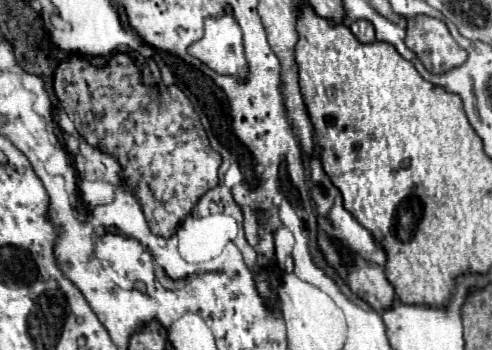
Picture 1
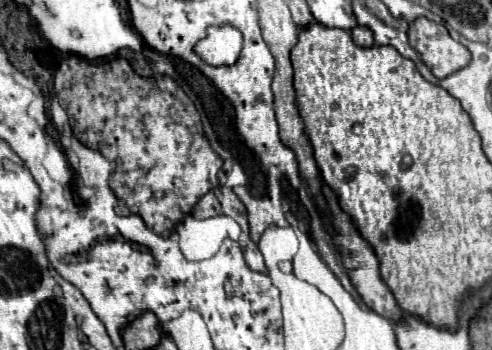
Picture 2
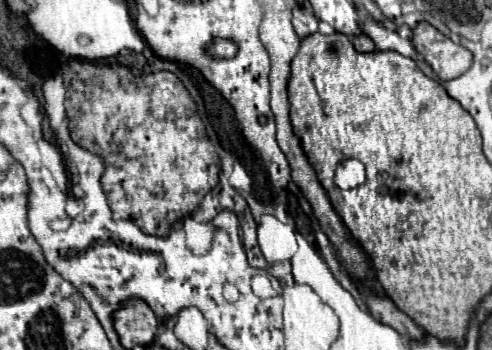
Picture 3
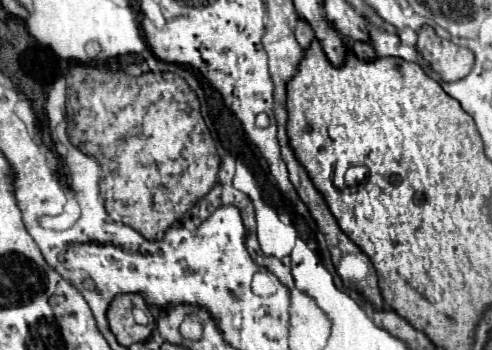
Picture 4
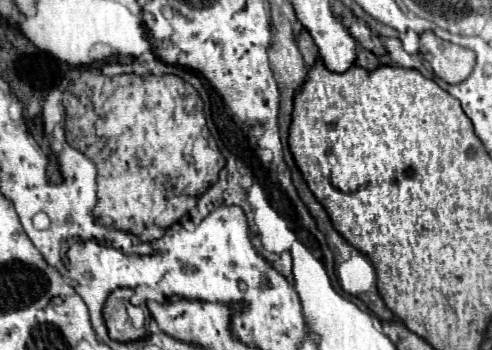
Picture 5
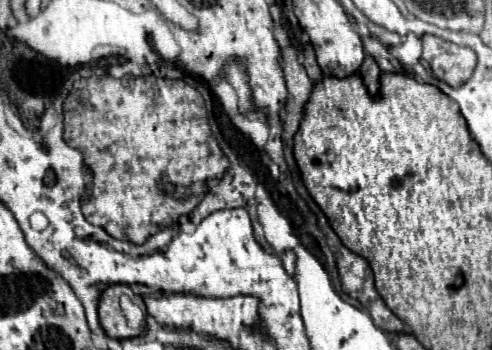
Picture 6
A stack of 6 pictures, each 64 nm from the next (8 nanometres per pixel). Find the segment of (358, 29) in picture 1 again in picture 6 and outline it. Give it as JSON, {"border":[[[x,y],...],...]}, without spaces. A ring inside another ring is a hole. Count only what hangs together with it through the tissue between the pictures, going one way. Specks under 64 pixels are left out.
{"border":[[[372,56],[364,58],[364,64],[360,66],[360,76],[362,76],[362,80],[364,80],[370,96],[380,98],[380,76],[382,76],[382,72],[380,72],[380,68],[374,62]]]}

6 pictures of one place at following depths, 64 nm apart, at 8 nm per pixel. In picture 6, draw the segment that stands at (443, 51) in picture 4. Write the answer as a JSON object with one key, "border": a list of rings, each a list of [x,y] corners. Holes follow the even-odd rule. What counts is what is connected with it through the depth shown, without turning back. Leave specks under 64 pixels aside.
{"border":[[[422,36],[422,60],[432,68],[434,76],[454,88],[468,82],[476,68],[476,54],[466,46],[452,44],[438,36]]]}

